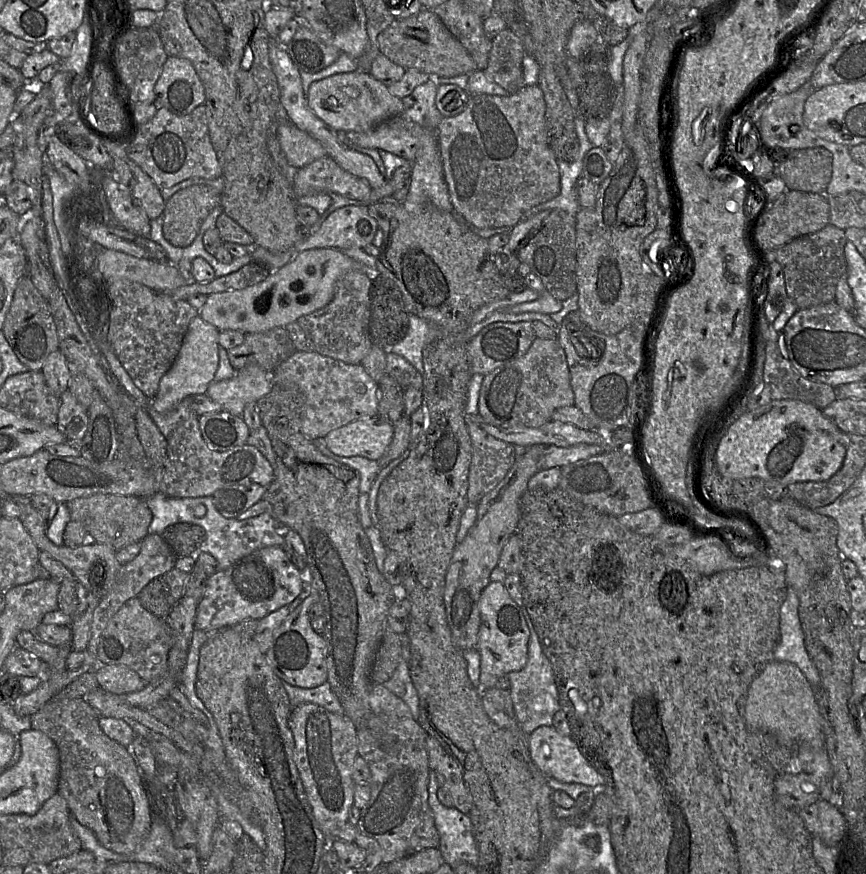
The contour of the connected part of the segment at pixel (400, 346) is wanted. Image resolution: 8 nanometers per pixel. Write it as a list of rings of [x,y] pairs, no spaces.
[[[409,315],[409,329],[405,337],[389,351],[404,357],[419,373],[423,373],[424,347],[442,337],[440,328],[416,315]]]

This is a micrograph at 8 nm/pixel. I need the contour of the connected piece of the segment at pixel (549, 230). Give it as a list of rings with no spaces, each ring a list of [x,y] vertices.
[[[554,209],[550,214],[529,232],[520,243],[516,256],[520,262],[527,264],[531,273],[536,275],[545,286],[546,290],[557,300],[564,301],[577,292],[576,281],[576,217],[567,212]]]

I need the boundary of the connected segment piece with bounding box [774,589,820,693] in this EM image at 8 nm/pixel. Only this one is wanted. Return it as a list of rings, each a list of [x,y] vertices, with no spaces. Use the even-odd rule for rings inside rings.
[[[788,589],[785,601],[780,608],[780,638],[774,650],[774,660],[795,664],[817,693],[820,675],[805,648],[798,607],[798,596],[792,589]]]

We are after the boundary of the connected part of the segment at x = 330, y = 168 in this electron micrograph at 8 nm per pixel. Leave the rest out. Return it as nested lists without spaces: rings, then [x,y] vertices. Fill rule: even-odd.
[[[329,156],[299,168],[294,175],[293,188],[297,198],[313,194],[337,193],[361,203],[367,203],[371,193],[366,181],[342,169]]]

